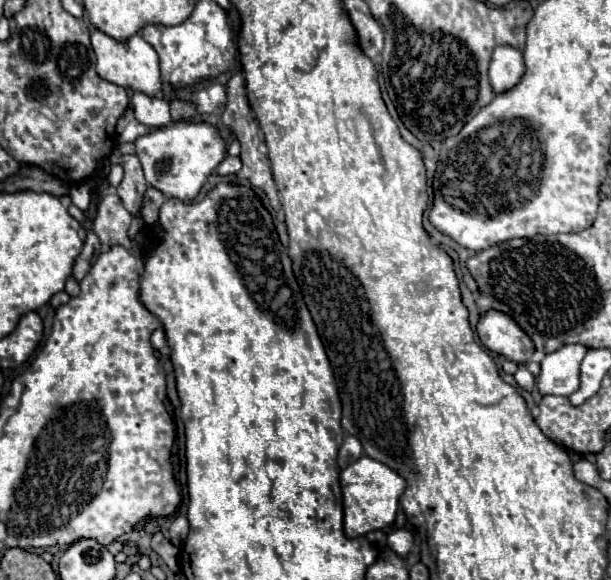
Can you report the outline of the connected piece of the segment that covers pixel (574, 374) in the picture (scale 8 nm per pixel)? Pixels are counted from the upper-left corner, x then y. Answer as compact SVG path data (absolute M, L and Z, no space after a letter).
M564 344L540 362L538 390L542 394L570 396L580 388L580 362L588 348L584 344Z

